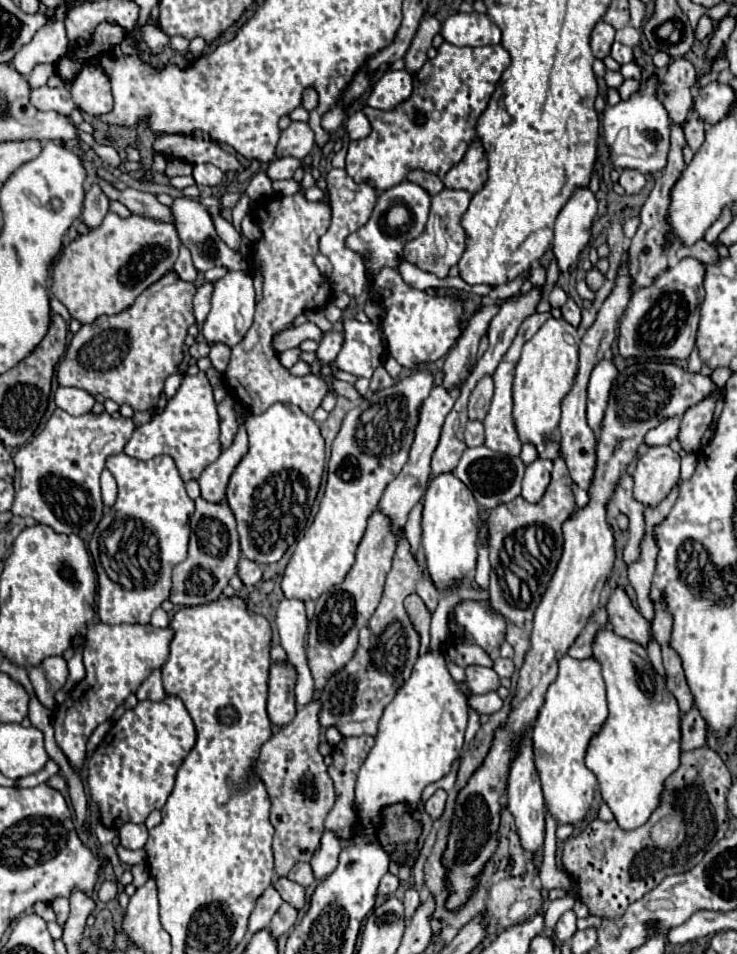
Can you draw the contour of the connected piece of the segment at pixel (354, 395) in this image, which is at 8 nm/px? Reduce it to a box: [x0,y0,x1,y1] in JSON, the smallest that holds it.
[333,380,363,402]

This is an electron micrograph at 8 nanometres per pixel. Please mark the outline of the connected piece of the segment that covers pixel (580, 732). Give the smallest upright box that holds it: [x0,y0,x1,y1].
[531,654,609,824]

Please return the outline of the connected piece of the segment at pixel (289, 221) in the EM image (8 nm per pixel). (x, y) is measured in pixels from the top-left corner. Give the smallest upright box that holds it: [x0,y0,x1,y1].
[223,194,331,416]

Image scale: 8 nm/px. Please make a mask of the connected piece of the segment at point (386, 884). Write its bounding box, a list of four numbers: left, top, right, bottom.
[379,872,399,894]

